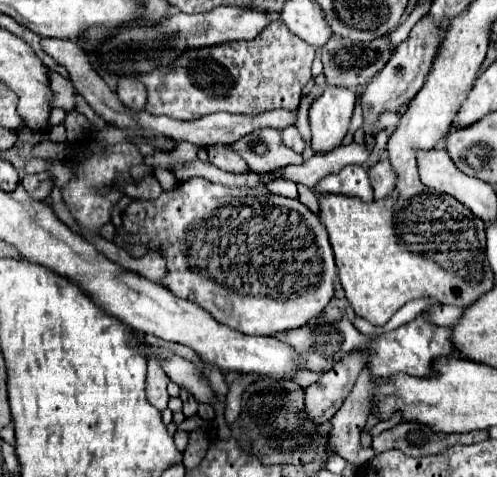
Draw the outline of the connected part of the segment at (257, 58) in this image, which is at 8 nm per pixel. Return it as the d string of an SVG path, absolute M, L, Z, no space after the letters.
M278 19L272 21L252 41L228 41L214 47L194 49L180 55L168 69L156 71L154 77L140 75L148 89L146 111L180 121L192 121L210 113L226 111L234 115L260 115L272 109L296 111L300 89L312 79L314 49L288 31Z

